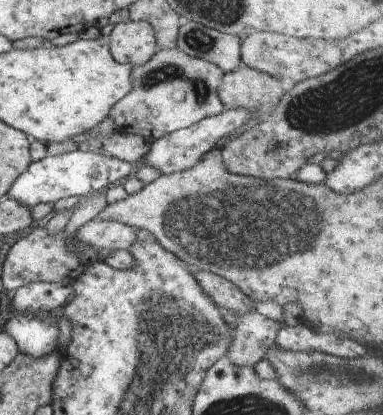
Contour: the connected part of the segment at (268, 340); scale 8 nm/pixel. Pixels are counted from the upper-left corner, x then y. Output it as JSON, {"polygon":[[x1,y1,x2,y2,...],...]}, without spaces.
{"polygon":[[258,312,241,316,234,327,228,358,234,366,252,368,262,359,264,349,274,343,275,326]]}

